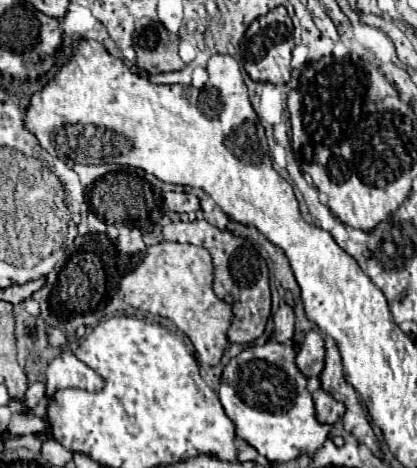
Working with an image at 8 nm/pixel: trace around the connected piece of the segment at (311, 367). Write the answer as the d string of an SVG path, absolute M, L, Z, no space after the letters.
M307 332L305 340L297 352L297 368L309 378L319 376L325 366L325 348L323 348L323 336L315 332Z

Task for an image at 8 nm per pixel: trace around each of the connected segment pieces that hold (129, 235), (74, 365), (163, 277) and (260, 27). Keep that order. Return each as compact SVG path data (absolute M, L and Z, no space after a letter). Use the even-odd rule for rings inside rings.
M131 228L131 230L123 232L117 242L119 242L119 250L124 254L134 255L146 250L145 242L141 238L141 232L137 228Z
M63 350L47 368L47 396L69 386L97 392L103 386L103 378L89 370L71 350Z
M177 242L149 246L143 260L121 280L121 294L133 308L173 320L191 338L199 362L211 366L221 362L223 352L229 348L227 330L233 308L213 294L213 262L203 246Z
M283 6L273 8L271 12L255 18L247 28L241 40L241 52L245 60L247 74L257 82L271 82L271 84L287 84L291 78L291 50L293 50L293 22Z

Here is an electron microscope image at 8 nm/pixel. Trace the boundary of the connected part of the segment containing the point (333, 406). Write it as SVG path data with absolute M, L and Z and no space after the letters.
M323 388L313 392L313 400L315 400L315 410L317 410L317 416L321 422L333 424L339 418L343 418L345 406L341 402L337 402L331 394L327 394Z

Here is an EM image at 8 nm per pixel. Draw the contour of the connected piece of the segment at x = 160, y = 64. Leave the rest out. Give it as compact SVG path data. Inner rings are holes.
M151 22L135 38L135 44L133 44L137 52L139 68L147 70L149 74L183 70L185 64L179 58L177 46L179 46L177 34L169 34L169 30L161 22Z

